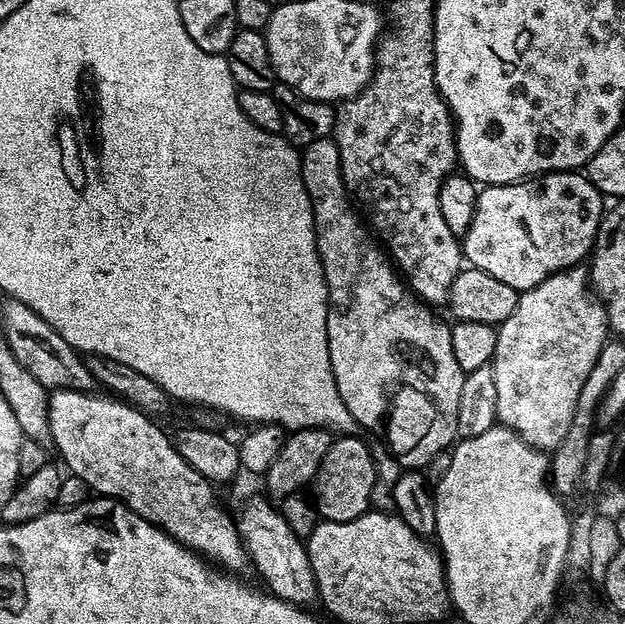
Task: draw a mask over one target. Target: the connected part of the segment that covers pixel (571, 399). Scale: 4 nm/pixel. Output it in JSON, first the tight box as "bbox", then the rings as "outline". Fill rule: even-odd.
{"bbox":[490,266,609,453],"outline":[[[582,266],[571,267],[568,271],[559,271],[556,275],[551,275],[545,281],[541,281],[541,285],[522,292],[517,301],[517,309],[513,309],[513,313],[509,313],[509,317],[504,323],[498,324],[497,330],[499,332],[497,349],[495,350],[494,360],[490,364],[493,377],[497,381],[496,420],[502,426],[513,429],[530,447],[535,447],[544,453],[554,452],[555,448],[561,445],[561,441],[565,441],[565,433],[569,433],[569,425],[573,425],[573,417],[577,409],[577,397],[581,397],[581,385],[585,385],[585,377],[589,377],[593,365],[597,365],[597,357],[601,353],[601,349],[609,341],[607,311],[589,286],[588,272]]]}

